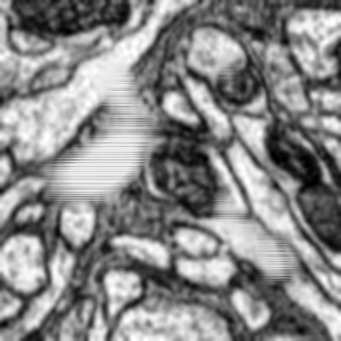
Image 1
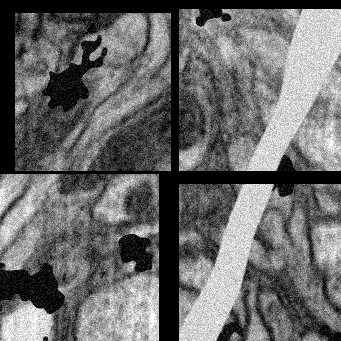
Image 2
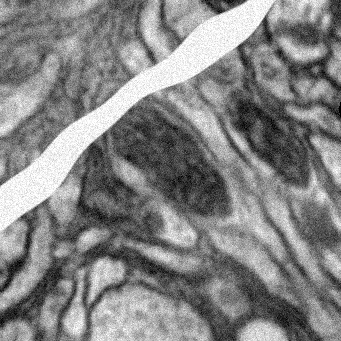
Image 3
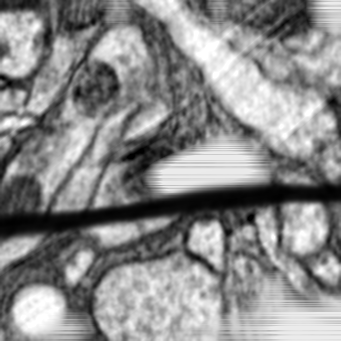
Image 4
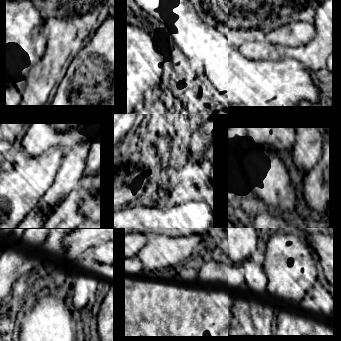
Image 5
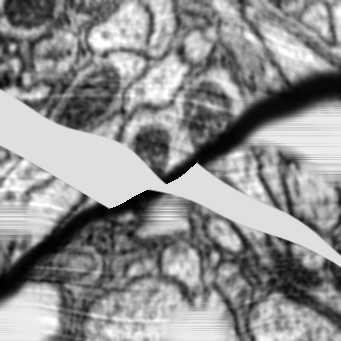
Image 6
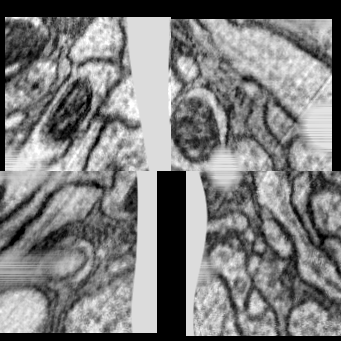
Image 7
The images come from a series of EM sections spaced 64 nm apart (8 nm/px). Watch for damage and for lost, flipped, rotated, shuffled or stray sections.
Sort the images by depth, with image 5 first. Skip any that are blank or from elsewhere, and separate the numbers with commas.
5, 4, 1, 3, 2, 6, 7

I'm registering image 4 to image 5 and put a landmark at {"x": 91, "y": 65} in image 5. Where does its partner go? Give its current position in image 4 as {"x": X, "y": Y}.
{"x": 94, "y": 74}

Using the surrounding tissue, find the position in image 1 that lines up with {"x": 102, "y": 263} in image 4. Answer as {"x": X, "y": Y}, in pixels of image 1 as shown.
{"x": 226, "y": 307}

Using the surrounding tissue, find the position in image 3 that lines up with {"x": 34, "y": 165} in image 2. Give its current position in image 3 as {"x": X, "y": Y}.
{"x": 280, "y": 174}

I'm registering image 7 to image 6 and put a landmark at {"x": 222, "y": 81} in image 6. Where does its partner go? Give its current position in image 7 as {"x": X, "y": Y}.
{"x": 200, "y": 99}

